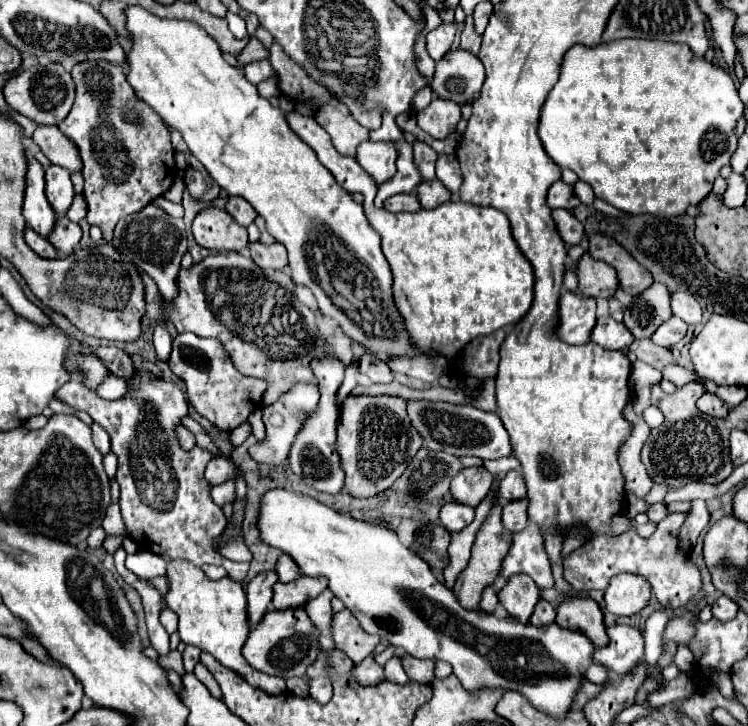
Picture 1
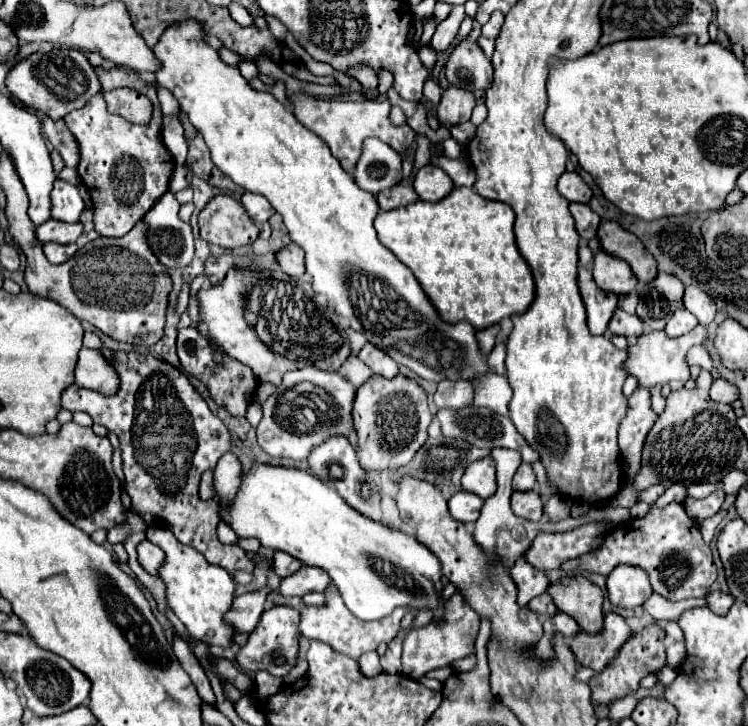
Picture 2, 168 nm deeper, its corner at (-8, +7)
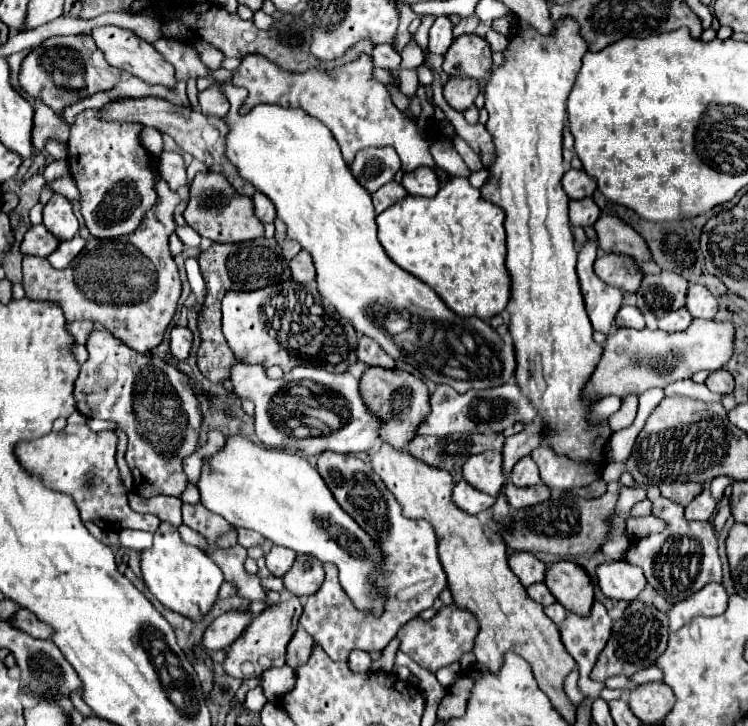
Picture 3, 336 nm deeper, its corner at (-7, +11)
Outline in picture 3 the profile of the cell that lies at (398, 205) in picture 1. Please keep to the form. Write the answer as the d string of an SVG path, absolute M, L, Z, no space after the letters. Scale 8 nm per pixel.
M390 181L388 185L382 185L376 193L372 193L372 201L376 207L376 213L382 213L384 209L388 209L390 205L398 203L400 199L404 199L408 193L404 191L404 187L396 181Z

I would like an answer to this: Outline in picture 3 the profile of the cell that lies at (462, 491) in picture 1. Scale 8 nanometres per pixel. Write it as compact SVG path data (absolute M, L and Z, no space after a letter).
M484 451L472 455L464 463L464 479L488 495L498 495L502 485L506 483L502 469L502 453L500 451Z

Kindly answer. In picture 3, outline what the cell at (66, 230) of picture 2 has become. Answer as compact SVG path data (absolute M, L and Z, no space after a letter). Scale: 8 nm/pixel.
M32 225L20 245L20 251L22 255L48 257L56 247L58 247L58 239L44 225Z

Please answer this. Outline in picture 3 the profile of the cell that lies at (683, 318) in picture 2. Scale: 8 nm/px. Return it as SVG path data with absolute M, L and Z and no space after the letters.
M680 309L680 311L672 311L672 313L664 315L658 321L658 329L662 329L662 331L684 331L684 329L688 329L690 323L692 323L692 315L688 313L688 309Z

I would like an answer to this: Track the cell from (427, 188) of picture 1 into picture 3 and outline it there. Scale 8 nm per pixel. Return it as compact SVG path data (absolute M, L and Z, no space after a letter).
M420 167L412 173L404 173L402 185L408 191L408 195L422 195L422 197L434 197L440 189L440 181L436 173L428 167Z

